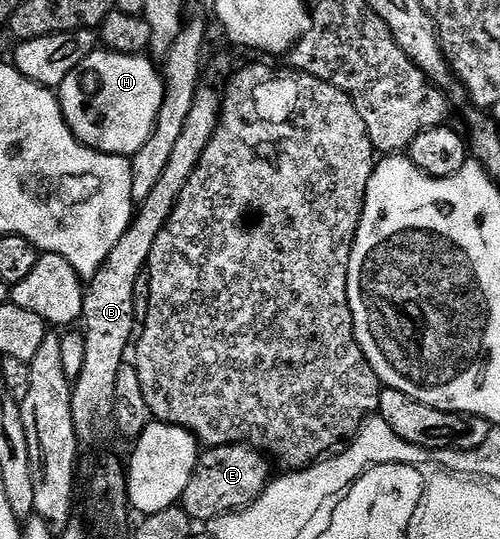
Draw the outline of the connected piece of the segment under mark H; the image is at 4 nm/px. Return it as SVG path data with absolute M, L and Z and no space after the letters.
M101 47L96 53L84 57L79 67L75 67L75 71L71 71L67 79L63 79L59 87L61 110L69 129L82 145L96 149L99 153L132 158L133 154L139 151L139 147L143 147L143 143L151 139L151 131L163 107L165 78L162 70L158 66L156 69L147 58L148 56L140 53L113 53Z

